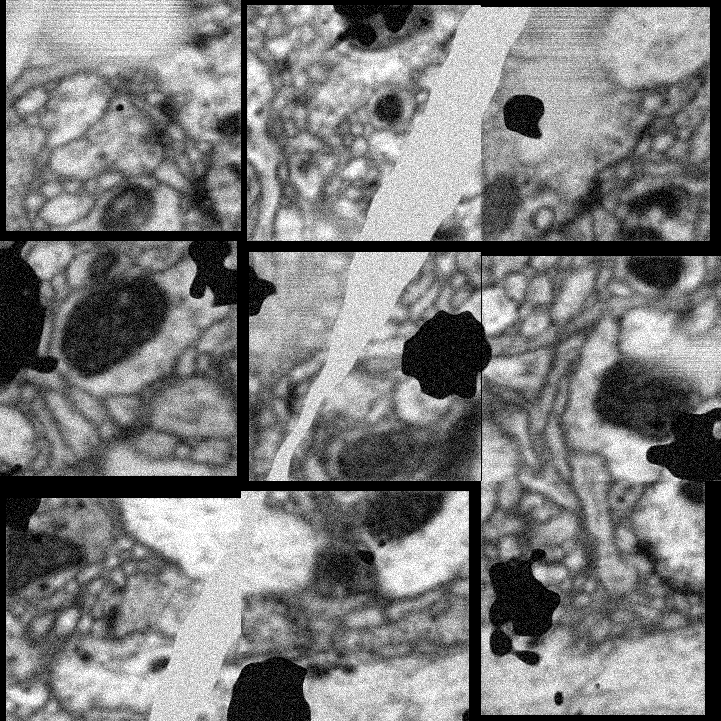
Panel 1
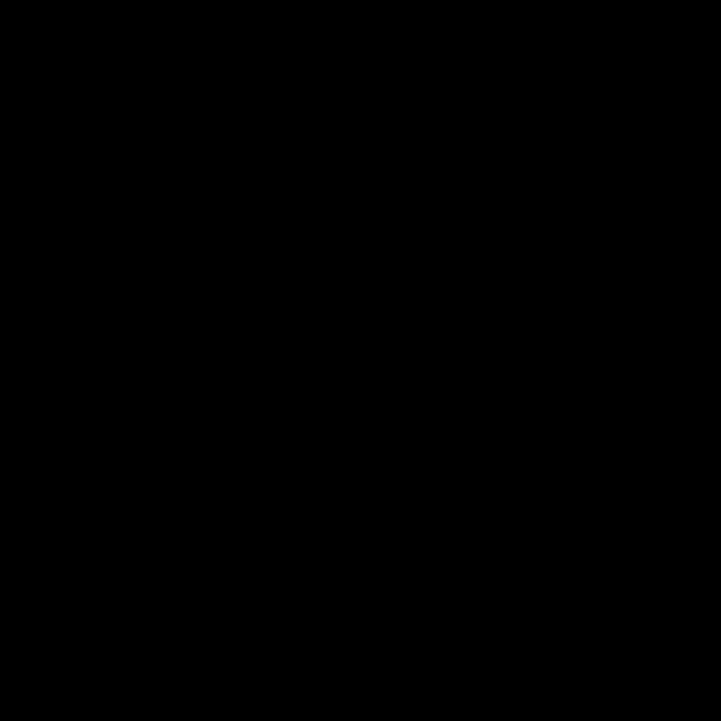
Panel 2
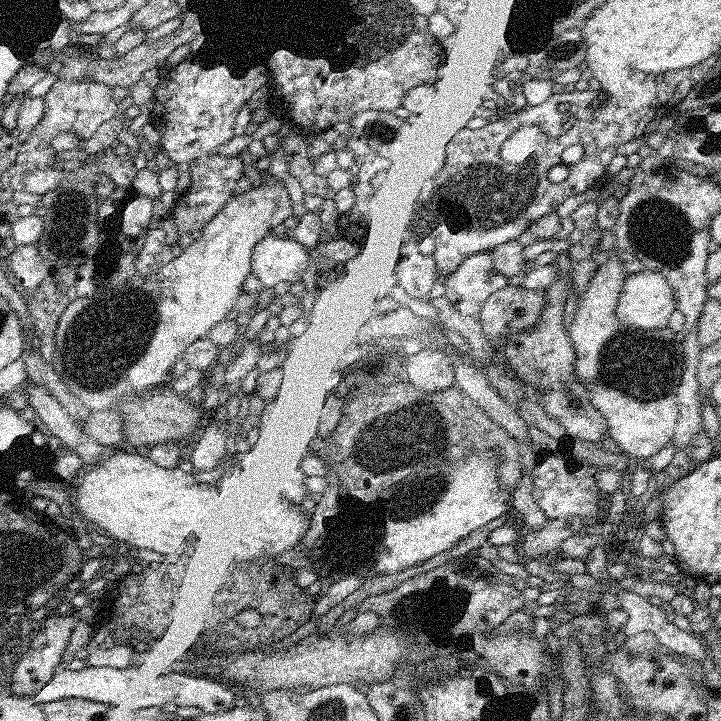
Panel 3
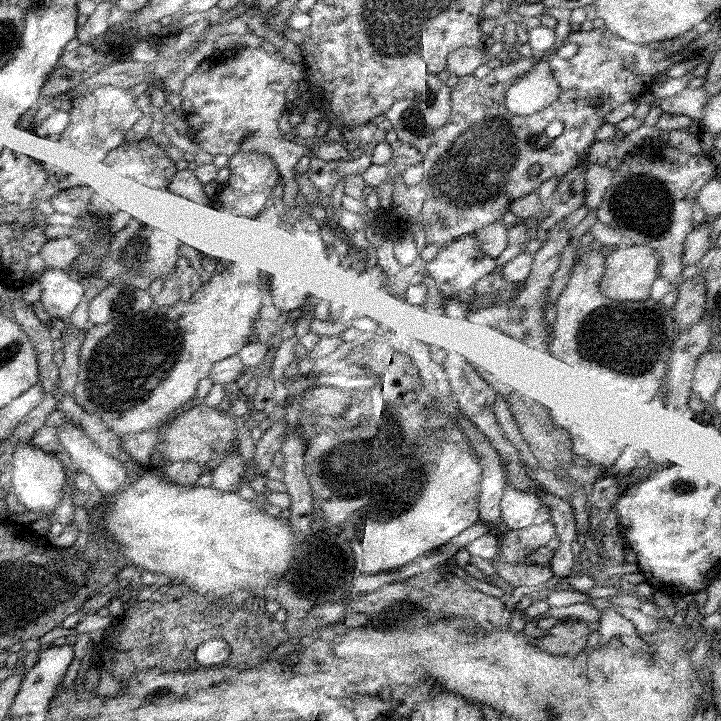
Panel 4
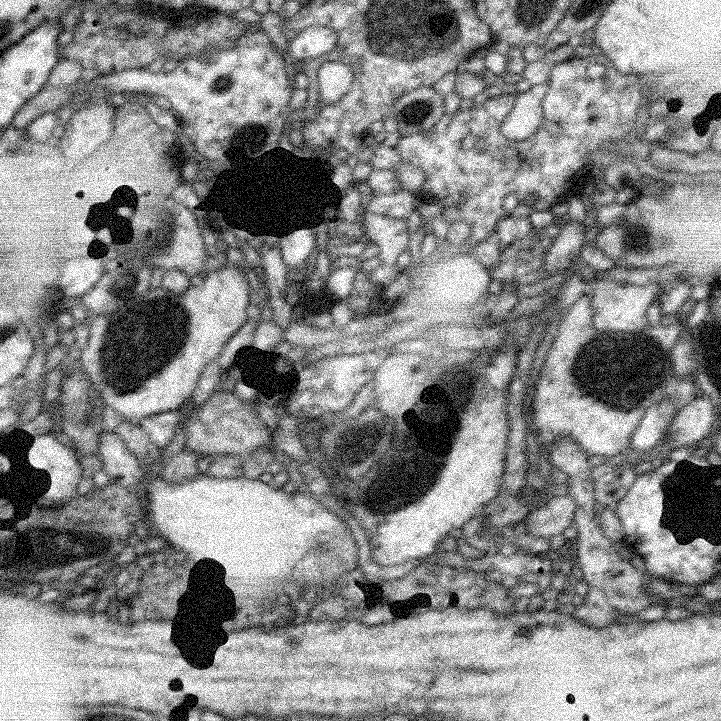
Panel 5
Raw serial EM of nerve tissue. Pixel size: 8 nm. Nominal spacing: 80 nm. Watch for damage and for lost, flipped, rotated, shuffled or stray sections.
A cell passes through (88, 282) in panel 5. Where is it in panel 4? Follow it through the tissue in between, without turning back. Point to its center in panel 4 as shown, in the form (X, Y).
(61, 295)

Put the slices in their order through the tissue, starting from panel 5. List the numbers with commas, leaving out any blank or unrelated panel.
5, 1, 4, 3

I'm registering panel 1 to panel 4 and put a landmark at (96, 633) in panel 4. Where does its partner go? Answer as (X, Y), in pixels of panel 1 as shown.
(99, 599)

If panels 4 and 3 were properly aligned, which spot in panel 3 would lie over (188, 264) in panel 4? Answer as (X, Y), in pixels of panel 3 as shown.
(167, 236)

